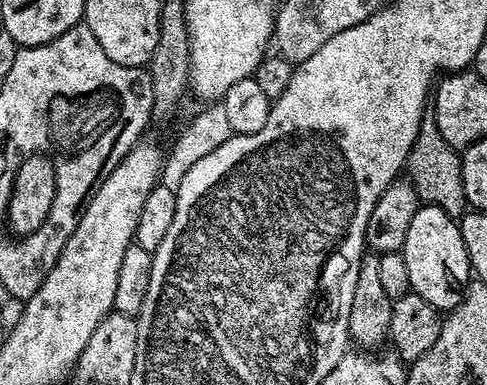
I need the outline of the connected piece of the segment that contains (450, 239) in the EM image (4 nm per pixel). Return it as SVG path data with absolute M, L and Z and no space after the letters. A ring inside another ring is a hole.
M422 204L415 211L415 219L411 219L411 227L407 227L404 255L407 259L407 275L409 288L414 293L423 295L427 303L431 303L438 311L451 311L465 297L465 291L471 284L471 270L467 247L463 243L460 224L434 205Z

